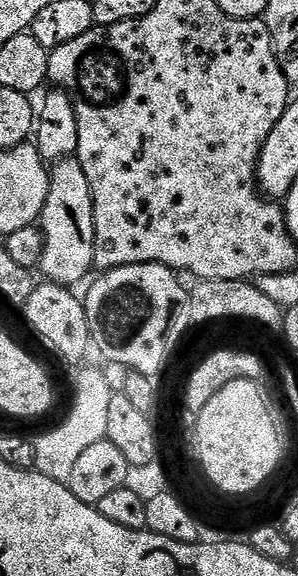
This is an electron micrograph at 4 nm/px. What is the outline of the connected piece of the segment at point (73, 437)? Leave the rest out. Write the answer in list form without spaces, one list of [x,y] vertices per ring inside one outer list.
[[[87,366],[81,369],[75,382],[75,401],[71,404],[71,413],[56,428],[34,437],[34,471],[45,478],[53,478],[58,484],[66,484],[69,474],[73,474],[75,464],[81,458],[81,453],[89,450],[89,446],[107,439],[109,402],[112,395],[111,384],[99,367]]]

